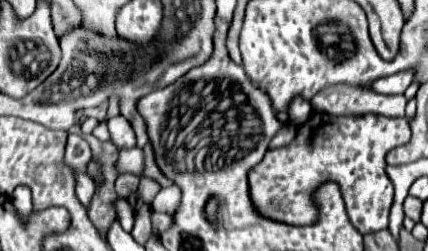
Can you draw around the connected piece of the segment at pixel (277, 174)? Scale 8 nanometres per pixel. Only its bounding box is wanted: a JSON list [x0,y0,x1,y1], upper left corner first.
[249,111,411,235]

